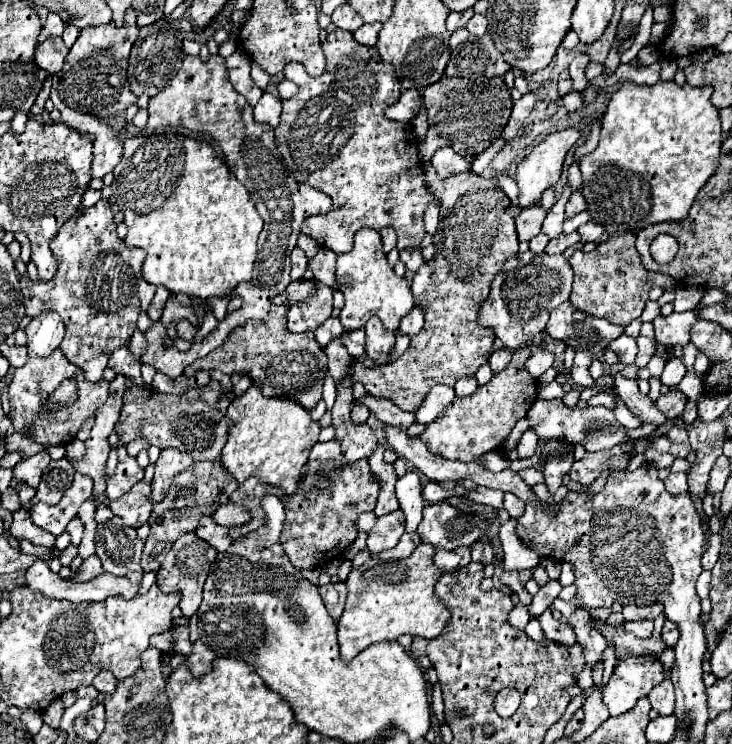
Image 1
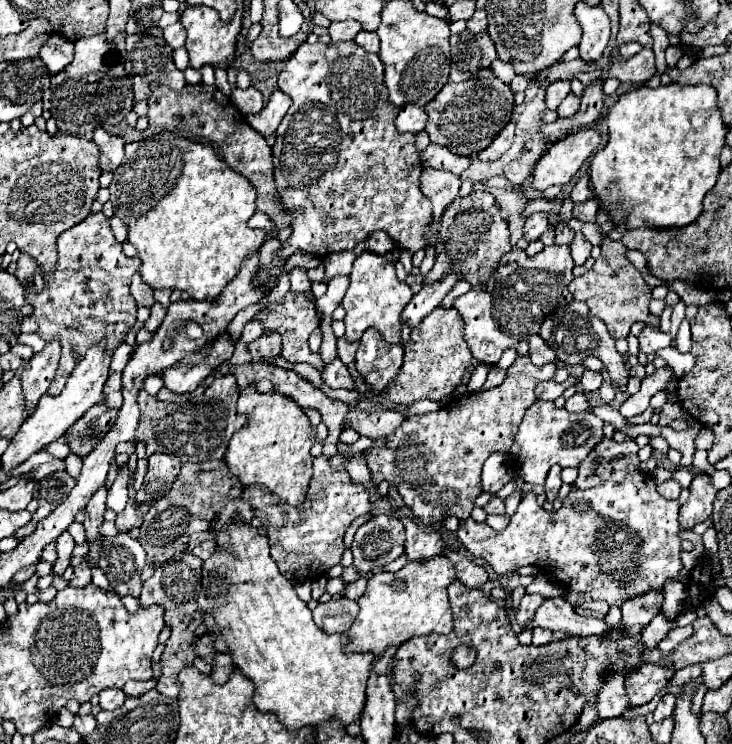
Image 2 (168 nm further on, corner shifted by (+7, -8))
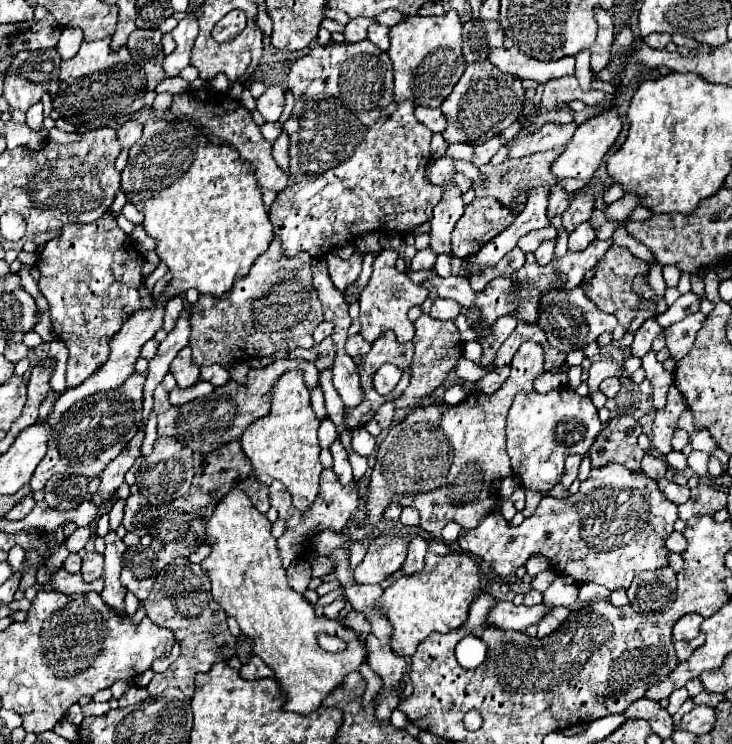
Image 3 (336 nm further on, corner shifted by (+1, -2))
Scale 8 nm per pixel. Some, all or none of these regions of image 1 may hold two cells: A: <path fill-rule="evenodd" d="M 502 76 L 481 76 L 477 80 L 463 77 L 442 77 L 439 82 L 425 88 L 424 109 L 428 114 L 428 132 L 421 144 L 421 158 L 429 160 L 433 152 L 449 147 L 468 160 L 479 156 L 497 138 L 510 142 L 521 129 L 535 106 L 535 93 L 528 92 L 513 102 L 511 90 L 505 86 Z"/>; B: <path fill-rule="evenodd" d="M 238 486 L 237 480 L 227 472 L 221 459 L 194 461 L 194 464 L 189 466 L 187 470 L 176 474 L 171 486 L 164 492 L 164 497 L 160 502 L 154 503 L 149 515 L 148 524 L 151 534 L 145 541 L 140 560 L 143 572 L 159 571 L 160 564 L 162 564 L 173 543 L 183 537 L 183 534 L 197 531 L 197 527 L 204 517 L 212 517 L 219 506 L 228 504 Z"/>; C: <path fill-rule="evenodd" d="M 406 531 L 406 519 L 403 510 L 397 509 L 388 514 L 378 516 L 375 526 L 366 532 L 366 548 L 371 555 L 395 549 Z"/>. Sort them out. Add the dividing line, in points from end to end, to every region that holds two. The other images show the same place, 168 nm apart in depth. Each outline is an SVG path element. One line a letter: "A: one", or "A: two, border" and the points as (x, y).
A: two, border (514, 103), (507, 120), (500, 137)
B: one
C: one

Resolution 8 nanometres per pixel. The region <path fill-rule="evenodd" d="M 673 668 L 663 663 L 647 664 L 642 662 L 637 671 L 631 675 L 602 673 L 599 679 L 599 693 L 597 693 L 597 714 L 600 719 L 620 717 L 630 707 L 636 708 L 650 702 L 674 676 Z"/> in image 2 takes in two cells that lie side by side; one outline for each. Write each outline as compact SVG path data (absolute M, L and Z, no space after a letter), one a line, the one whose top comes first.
M642 662L637 671L625 675L624 686L629 707L636 708L650 702L663 690L676 671L663 663Z
M602 673L597 693L597 714L600 719L620 717L629 707L624 686L625 675Z

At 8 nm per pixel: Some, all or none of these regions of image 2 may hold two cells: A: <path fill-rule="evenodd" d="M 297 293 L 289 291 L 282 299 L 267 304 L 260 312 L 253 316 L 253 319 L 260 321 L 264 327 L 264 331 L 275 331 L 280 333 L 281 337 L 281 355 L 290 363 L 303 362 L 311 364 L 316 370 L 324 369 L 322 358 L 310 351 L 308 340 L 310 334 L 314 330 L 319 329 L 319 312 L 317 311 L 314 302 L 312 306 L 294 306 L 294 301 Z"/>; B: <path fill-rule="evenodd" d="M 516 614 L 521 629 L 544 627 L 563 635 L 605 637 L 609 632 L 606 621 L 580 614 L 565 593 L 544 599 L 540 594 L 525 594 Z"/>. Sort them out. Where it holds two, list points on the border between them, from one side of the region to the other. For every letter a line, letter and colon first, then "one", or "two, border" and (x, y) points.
A: one
B: two, border (545, 599), (537, 607), (537, 610), (525, 626), (526, 628)

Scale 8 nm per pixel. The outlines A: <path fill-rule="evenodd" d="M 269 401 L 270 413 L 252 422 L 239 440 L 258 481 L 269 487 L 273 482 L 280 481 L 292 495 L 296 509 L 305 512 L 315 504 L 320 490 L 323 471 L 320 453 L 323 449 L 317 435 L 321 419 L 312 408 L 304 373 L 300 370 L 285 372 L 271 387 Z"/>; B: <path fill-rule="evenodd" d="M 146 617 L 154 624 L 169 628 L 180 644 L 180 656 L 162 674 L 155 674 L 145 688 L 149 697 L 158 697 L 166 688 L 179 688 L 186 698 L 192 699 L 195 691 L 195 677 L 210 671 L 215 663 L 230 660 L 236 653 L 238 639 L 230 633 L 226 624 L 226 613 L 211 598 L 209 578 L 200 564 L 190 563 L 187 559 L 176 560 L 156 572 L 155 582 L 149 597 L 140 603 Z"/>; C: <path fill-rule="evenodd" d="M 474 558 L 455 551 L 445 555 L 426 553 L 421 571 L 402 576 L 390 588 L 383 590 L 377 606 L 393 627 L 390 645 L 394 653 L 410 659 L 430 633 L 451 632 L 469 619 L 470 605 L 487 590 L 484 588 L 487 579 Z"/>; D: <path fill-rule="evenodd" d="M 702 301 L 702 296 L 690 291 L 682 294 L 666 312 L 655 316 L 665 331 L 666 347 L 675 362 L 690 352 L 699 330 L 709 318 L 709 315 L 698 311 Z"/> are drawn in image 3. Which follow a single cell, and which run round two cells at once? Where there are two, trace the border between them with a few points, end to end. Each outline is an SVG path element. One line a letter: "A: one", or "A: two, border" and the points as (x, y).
A: one
B: one
C: one
D: two, border (697, 311), (671, 323), (664, 330)

